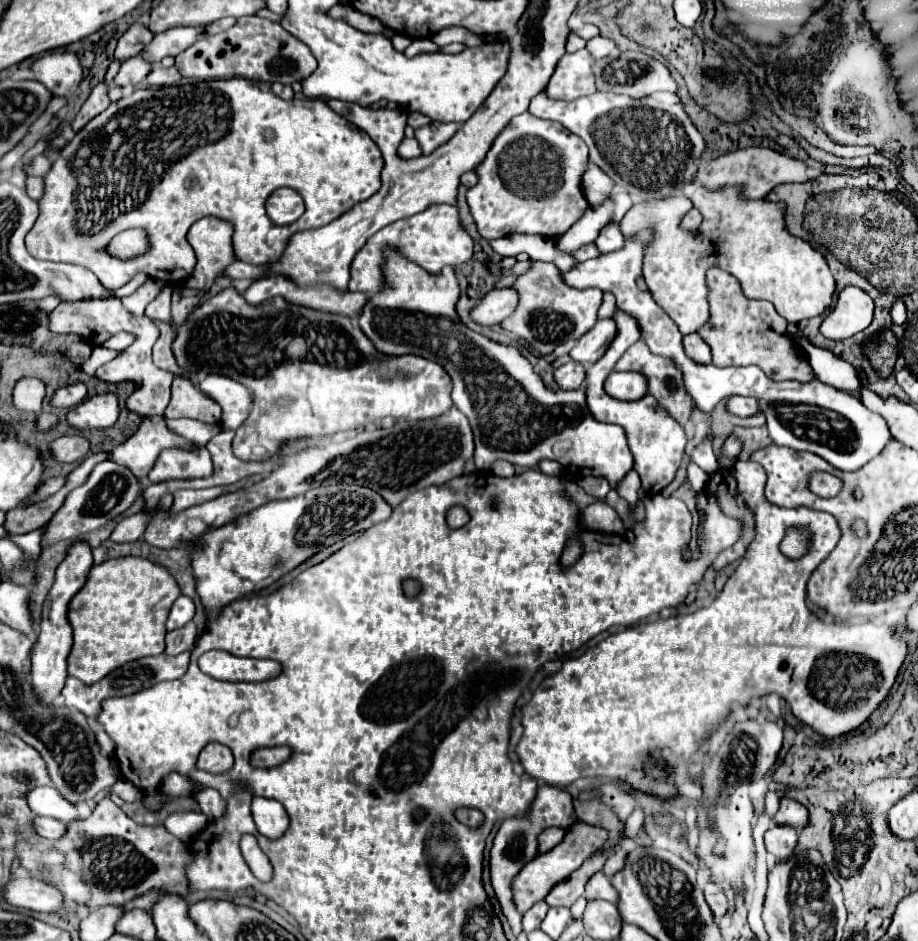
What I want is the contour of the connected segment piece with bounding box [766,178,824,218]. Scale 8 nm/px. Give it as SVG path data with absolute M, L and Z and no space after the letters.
M818 178L812 182L808 180L808 184L782 184L778 188L774 188L766 198L768 200L782 200L788 204L788 212L786 212L786 218L788 216L804 216L804 206L808 202L808 198L812 194L820 194L820 190L824 190L822 182L818 182Z

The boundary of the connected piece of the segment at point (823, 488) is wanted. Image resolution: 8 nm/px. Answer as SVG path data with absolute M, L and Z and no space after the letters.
M814 472L810 488L814 494L818 494L822 498L832 498L842 490L842 480L828 472Z

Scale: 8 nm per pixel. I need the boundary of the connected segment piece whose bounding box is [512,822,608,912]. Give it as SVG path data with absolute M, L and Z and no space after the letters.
M582 822L572 824L572 828L566 832L564 840L558 846L554 846L552 850L536 856L514 878L512 890L514 890L514 902L516 902L518 910L520 912L526 912L526 908L530 908L532 904L544 900L546 894L552 890L552 886L556 886L564 878L568 878L576 868L580 868L582 862L588 856L592 856L596 850L600 850L606 844L606 840L608 840L608 832L602 830L602 828L594 828L594 826L588 826L588 824L582 824Z

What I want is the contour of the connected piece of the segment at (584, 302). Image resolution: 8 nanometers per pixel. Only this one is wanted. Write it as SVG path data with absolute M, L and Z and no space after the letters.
M536 262L532 270L528 270L516 280L514 288L518 288L520 292L518 308L500 326L506 332L526 340L542 356L554 352L558 344L570 338L578 340L598 322L598 308L602 302L602 292L598 288L576 290L576 288L566 286L560 270L554 264Z

